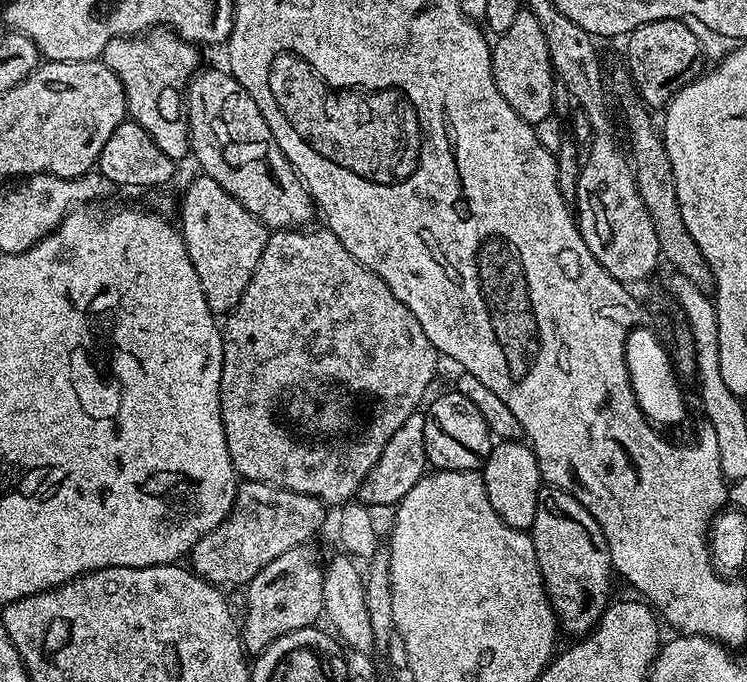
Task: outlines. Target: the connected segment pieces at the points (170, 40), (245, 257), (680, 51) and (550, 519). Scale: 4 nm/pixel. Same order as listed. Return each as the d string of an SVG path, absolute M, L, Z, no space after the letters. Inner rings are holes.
M165 27L152 28L148 32L141 32L139 36L119 36L106 42L104 47L102 62L110 70L114 70L118 82L122 82L124 101L128 107L127 115L135 124L142 126L142 130L146 130L146 134L150 134L150 138L154 140L154 146L158 146L158 150L162 150L162 154L166 154L166 158L177 162L189 159L192 151L192 139L188 133L186 89L188 81L201 67L200 52L201 49L197 45L191 44L189 40L183 40L171 28Z
M200 174L197 180L188 184L184 192L184 201L180 204L180 220L178 231L184 238L184 245L190 254L190 262L194 262L194 271L198 274L198 282L202 282L202 294L206 294L206 302L214 314L227 314L242 298L246 286L250 286L250 278L262 258L262 250L266 250L266 242L270 229L265 226L234 194L222 190L214 178Z
M659 20L638 26L626 37L628 65L626 71L635 91L649 109L663 109L690 82L694 82L706 68L706 57L698 38L690 34L687 23L679 20Z
M544 486L538 494L538 510L530 535L542 570L544 589L556 610L559 627L563 631L565 628L572 638L587 636L610 603L608 591L614 581L614 569L606 534L602 534L598 522L594 522L590 510L586 510L582 502L566 494L566 490Z

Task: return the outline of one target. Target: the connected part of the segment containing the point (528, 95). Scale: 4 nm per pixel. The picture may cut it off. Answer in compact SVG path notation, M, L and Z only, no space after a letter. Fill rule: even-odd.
M522 10L518 18L514 18L510 30L499 33L495 37L492 49L492 77L506 102L526 123L535 125L542 118L553 115L554 84L556 76L552 71L550 50L546 42L546 34L542 34L542 26L538 18L527 10Z

